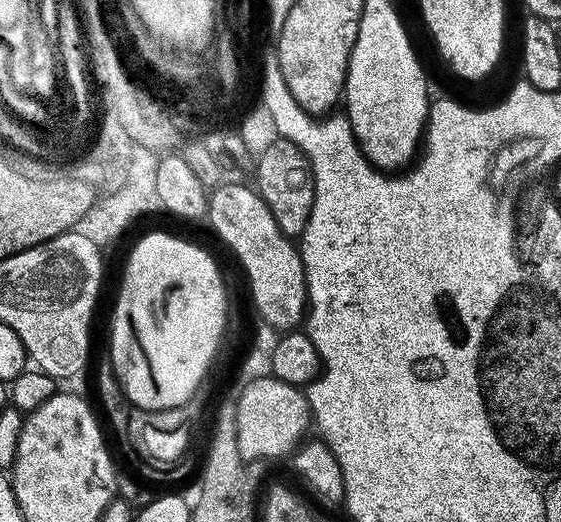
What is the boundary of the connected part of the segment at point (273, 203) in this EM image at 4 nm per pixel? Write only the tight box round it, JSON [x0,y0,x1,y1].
[255,137,315,239]

